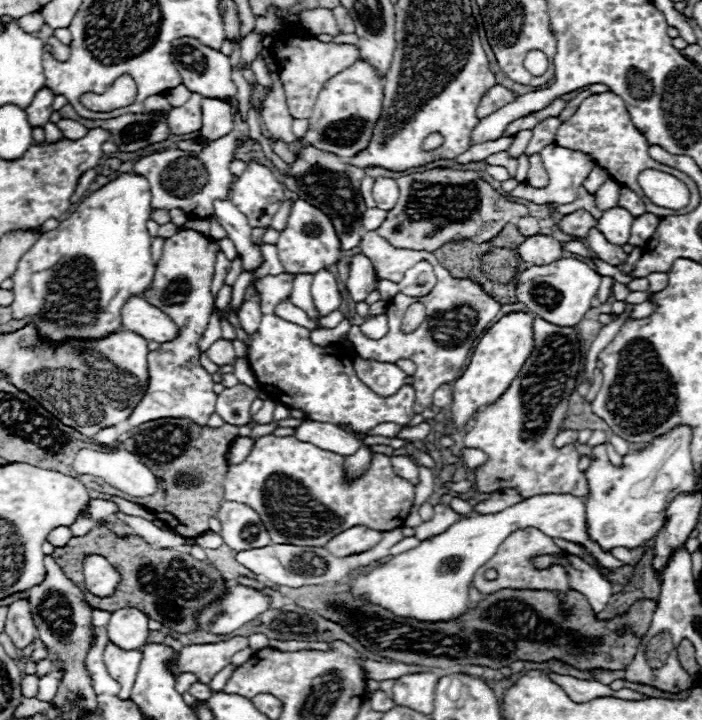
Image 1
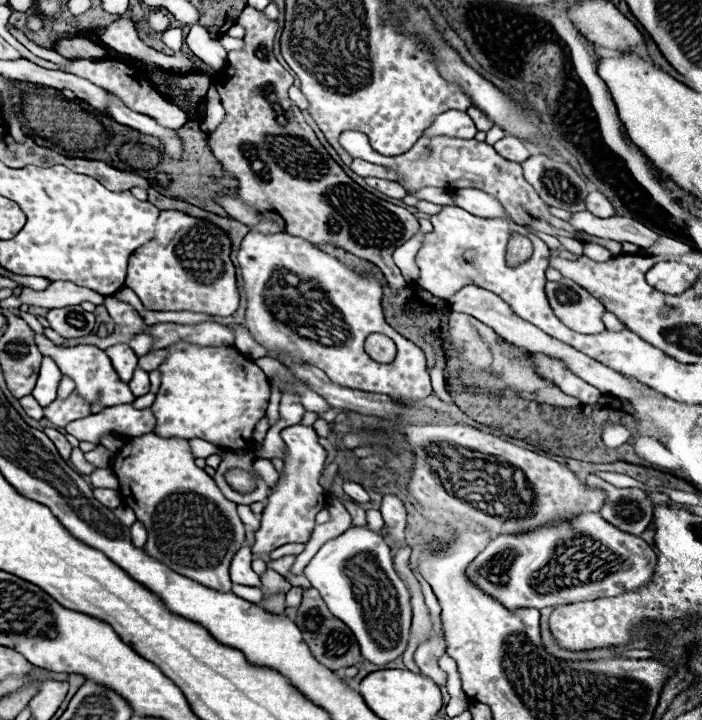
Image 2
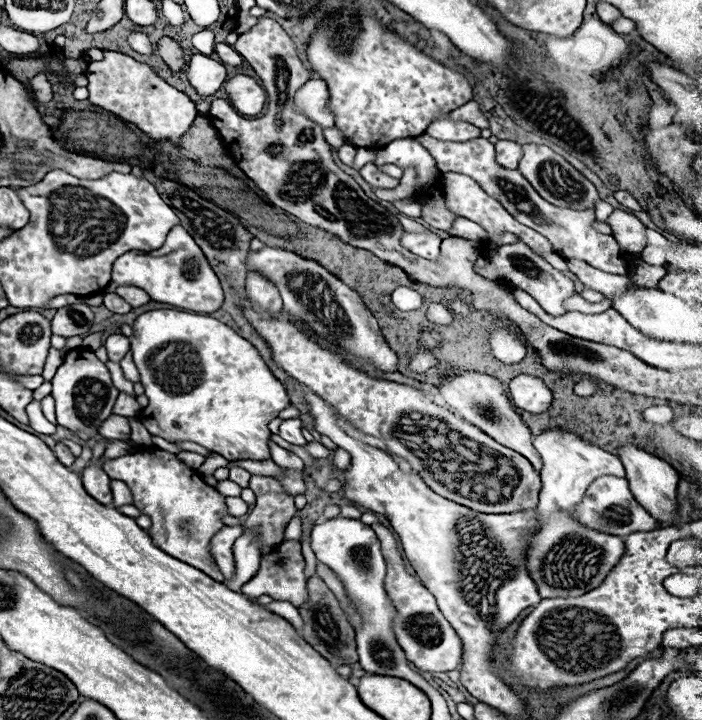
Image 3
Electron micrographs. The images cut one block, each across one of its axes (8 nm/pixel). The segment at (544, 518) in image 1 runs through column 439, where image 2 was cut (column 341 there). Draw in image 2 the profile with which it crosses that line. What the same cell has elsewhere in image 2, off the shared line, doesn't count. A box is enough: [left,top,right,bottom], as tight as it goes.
[304,528,410,664]

